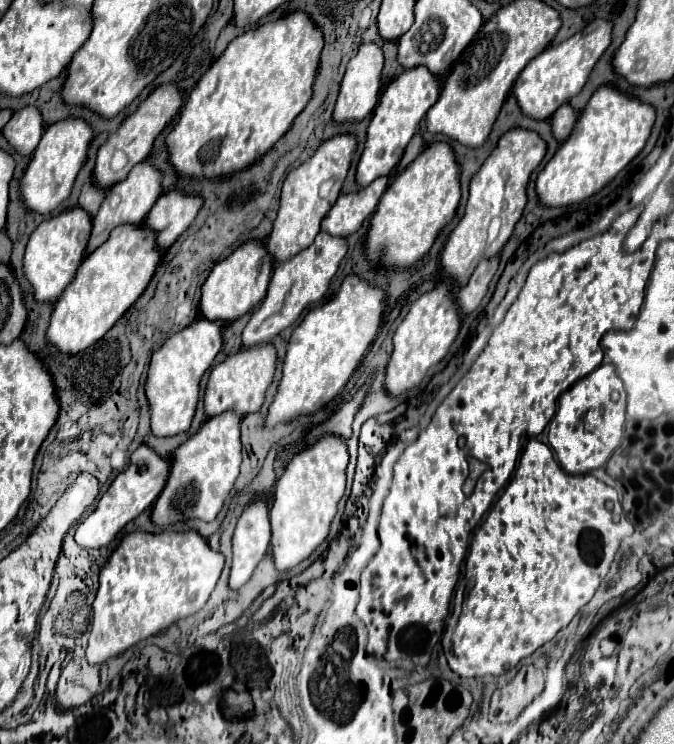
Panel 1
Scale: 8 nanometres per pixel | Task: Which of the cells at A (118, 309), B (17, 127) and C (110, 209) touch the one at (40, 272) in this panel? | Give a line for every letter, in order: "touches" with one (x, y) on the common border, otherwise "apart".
A: touches (72, 280)
B: apart
C: touches (89, 236)

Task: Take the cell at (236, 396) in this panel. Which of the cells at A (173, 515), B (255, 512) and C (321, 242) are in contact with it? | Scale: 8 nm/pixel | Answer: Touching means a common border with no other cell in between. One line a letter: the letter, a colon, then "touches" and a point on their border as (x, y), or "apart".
A: touches (225, 411)
B: apart
C: touches (256, 344)

